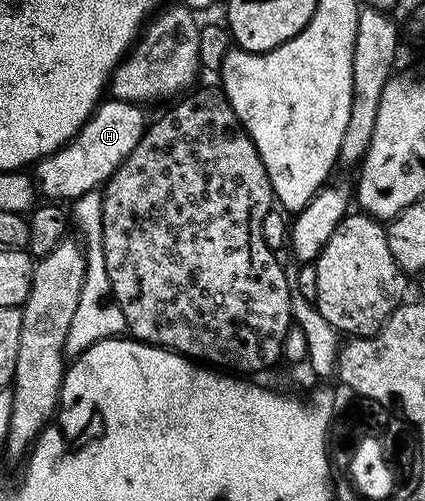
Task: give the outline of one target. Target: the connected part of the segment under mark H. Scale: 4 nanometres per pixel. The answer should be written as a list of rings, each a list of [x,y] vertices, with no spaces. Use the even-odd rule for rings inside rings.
[[[103,101],[78,129],[74,138],[53,156],[37,163],[36,181],[41,197],[46,200],[73,200],[84,192],[97,190],[105,184],[146,133],[148,117],[142,110],[145,109],[133,102]]]

